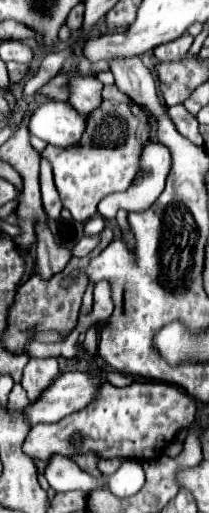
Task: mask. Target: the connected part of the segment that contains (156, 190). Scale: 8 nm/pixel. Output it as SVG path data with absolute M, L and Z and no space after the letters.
M149 141L143 151L143 165L141 175L133 181L133 187L129 187L123 193L107 195L99 203L99 215L105 219L115 219L115 213L119 209L125 211L145 211L151 207L151 203L161 195L165 189L167 175L171 171L171 151L163 143Z

